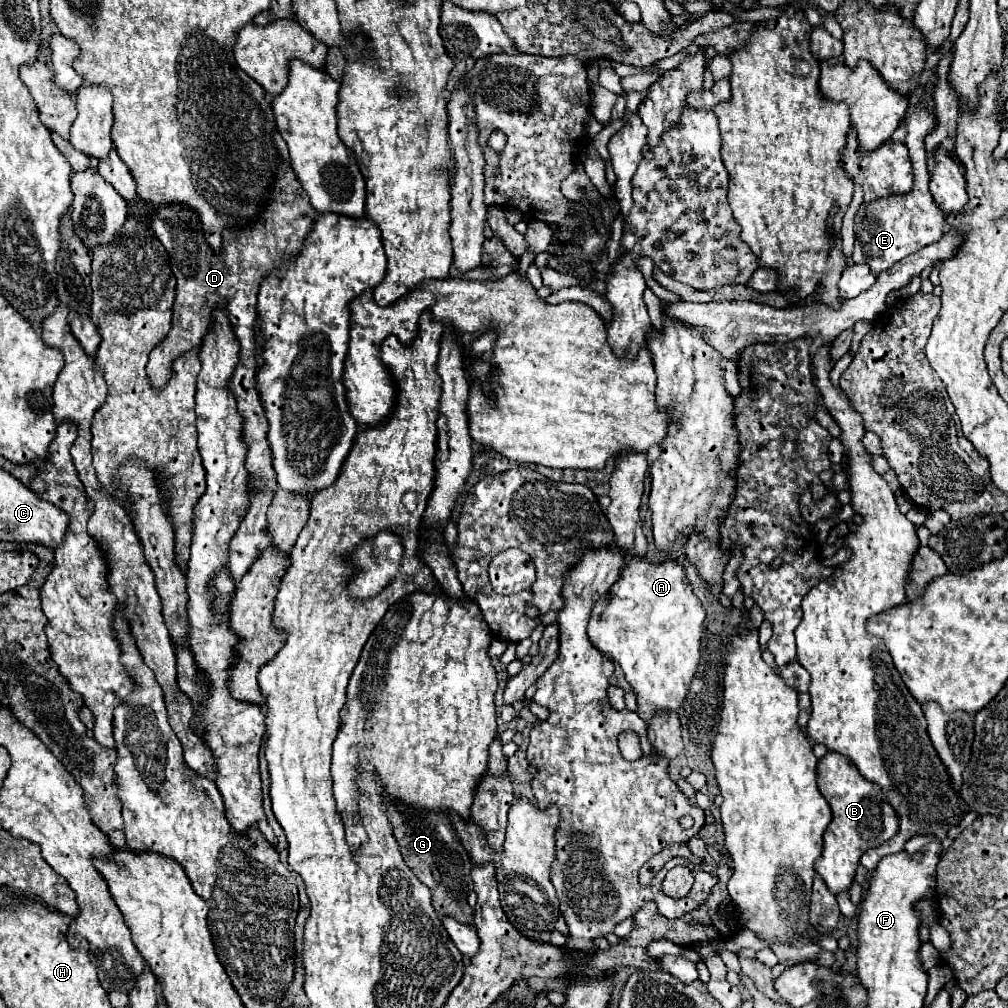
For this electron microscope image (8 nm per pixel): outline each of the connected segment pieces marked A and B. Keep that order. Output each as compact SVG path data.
M630 559L610 597L598 601L588 625L590 641L620 663L626 681L638 697L638 715L650 723L660 713L680 713L700 663L702 623L706 611L676 561L650 563Z
M826 753L818 763L818 781L820 793L826 797L828 805L832 807L832 823L824 833L824 851L822 857L816 861L816 873L824 879L828 889L834 895L850 891L856 867L860 865L860 857L898 833L898 817L886 797L882 795L880 787L866 781L858 769L840 753Z

